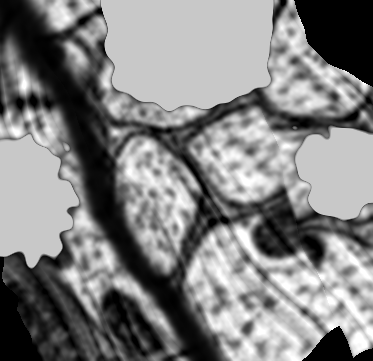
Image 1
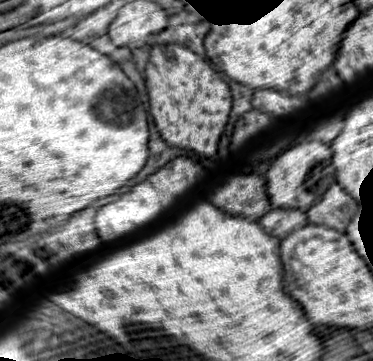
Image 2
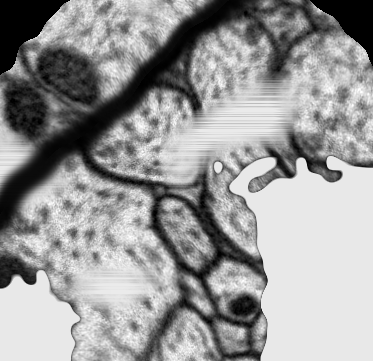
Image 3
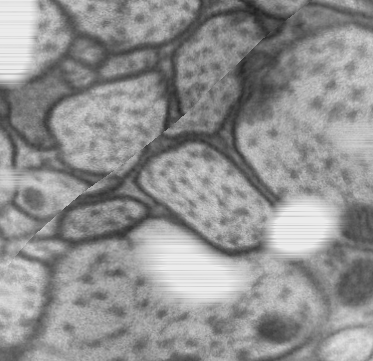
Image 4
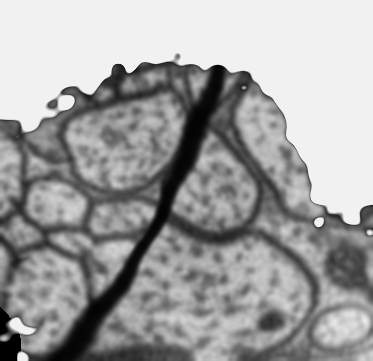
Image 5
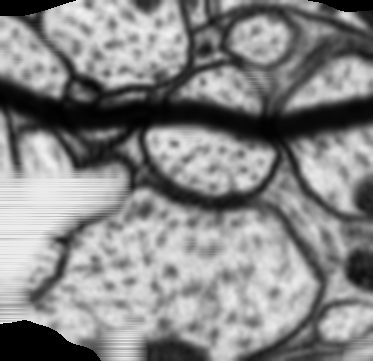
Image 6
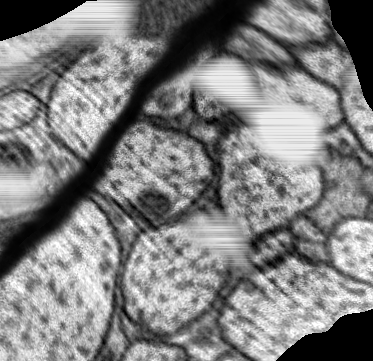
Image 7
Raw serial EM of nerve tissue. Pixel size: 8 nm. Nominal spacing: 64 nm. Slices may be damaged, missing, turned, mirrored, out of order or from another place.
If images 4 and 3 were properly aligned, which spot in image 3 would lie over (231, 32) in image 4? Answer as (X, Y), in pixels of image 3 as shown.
(244, 39)

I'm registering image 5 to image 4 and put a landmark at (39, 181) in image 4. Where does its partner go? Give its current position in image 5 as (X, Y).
(48, 193)

